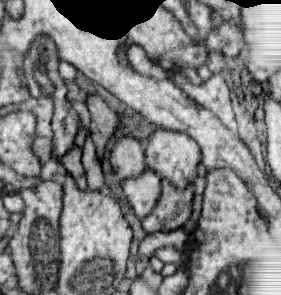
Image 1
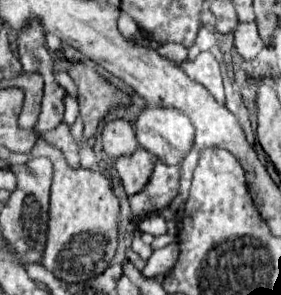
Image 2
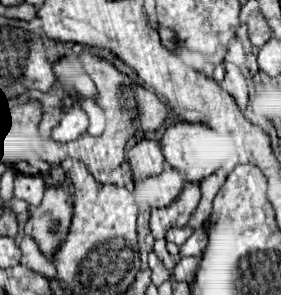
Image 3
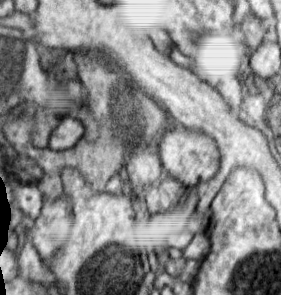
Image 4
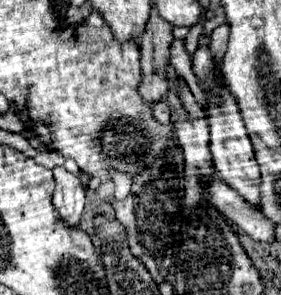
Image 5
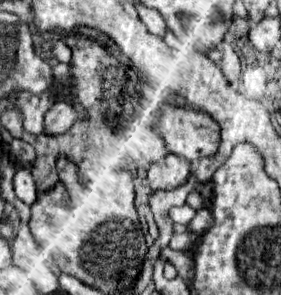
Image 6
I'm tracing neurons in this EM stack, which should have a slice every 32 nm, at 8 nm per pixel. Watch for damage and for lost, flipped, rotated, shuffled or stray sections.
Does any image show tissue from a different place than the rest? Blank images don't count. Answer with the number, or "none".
5

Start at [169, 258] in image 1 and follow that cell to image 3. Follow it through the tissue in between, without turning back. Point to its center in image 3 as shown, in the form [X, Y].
[177, 236]

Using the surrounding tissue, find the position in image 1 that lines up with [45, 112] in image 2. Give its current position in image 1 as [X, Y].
[56, 138]

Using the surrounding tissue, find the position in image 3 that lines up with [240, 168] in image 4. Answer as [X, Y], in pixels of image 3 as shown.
[242, 167]

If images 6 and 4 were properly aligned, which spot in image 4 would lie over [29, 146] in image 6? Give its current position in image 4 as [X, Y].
[34, 161]

